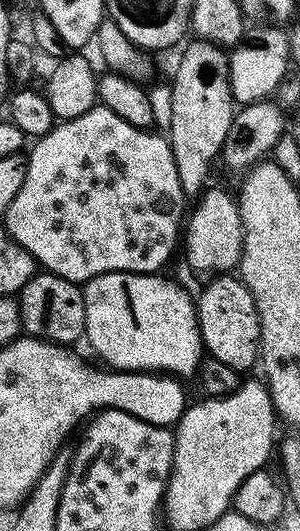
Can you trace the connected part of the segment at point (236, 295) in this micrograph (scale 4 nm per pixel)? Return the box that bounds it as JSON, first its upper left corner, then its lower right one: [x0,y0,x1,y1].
[195,274,261,373]

